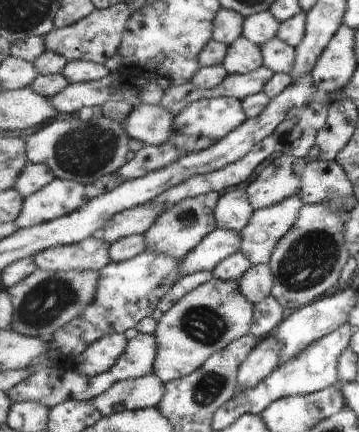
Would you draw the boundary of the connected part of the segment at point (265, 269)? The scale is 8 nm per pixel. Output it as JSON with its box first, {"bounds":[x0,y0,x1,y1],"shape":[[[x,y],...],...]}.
{"bounds":[240,263,276,305],"shape":[[[270,263],[257,264],[240,279],[242,290],[256,305],[272,295],[276,282],[274,270]]]}

